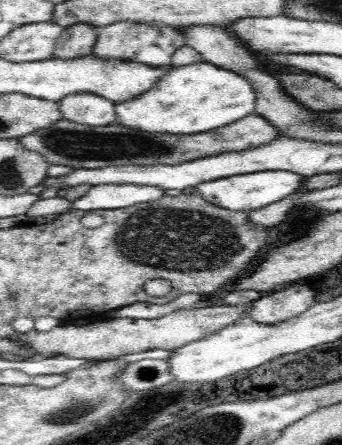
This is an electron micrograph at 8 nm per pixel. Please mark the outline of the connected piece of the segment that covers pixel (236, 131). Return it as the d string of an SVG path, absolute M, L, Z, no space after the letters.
M254 113L234 123L190 135L140 133L140 129L128 128L122 124L92 127L63 118L47 128L19 137L18 140L24 147L44 156L49 164L96 169L122 165L178 165L228 151L256 149L272 143L279 136L279 130L268 119Z

